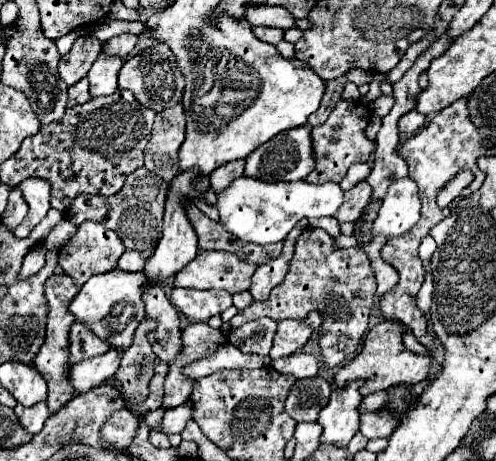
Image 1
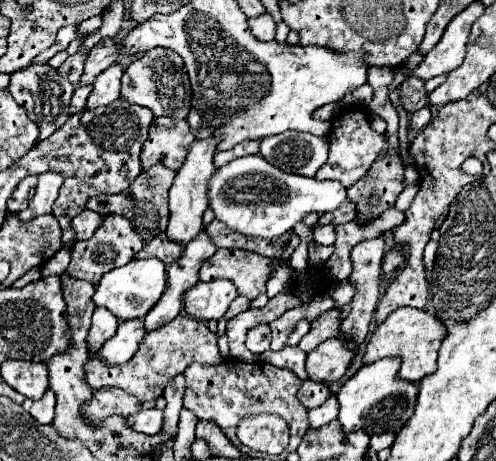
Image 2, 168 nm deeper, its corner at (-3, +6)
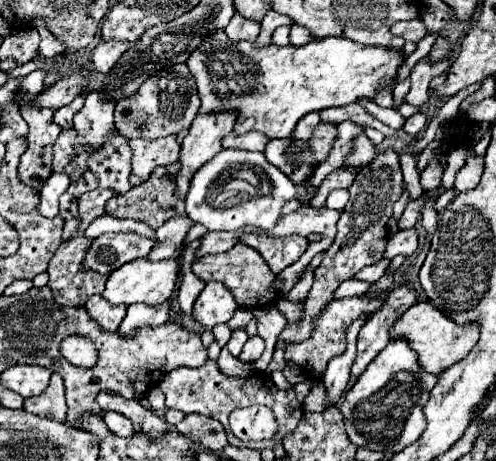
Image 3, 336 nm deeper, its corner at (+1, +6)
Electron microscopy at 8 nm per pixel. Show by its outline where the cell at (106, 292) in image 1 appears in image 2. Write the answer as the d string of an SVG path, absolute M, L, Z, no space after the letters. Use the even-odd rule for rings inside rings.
M156 258L130 260L126 266L106 272L98 282L92 298L96 306L108 308L118 318L118 322L126 322L132 318L144 318L146 312L160 300L164 288L166 288L166 266L160 260Z

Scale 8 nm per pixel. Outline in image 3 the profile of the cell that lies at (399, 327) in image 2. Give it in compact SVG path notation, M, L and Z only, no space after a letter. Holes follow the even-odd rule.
M418 302L408 308L408 312L396 322L396 326L390 332L392 336L406 336L410 346L418 352L420 366L426 372L438 374L442 368L448 368L450 364L456 364L474 348L478 342L478 324L454 324L448 316L444 316L436 306L430 302Z

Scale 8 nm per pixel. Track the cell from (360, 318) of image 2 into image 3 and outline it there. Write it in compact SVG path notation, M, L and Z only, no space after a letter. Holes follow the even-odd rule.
M362 316L348 328L348 332L346 332L346 336L348 336L346 352L342 356L336 356L334 360L330 360L330 364L328 364L328 368L326 368L324 376L322 376L322 384L324 384L328 400L330 400L328 406L334 406L342 398L342 392L348 386L350 366L352 366L354 356L356 356L356 338L358 338L358 332L360 332L364 322L366 322L366 318Z

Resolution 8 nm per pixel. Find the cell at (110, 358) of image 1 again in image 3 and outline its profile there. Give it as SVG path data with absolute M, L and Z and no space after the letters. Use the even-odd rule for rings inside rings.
M134 304L128 306L128 314L120 324L122 336L130 336L134 328L144 328L144 326L160 326L170 320L170 310L172 304L158 304L158 306L146 306L146 304Z

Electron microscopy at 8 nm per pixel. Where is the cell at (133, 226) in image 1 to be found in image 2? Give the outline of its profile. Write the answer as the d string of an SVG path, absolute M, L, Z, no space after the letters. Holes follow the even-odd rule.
M156 164L144 172L140 172L136 176L136 180L130 184L130 188L126 188L124 192L118 194L110 194L110 196L92 196L86 204L88 210L94 210L98 214L120 214L126 220L130 220L134 232L138 232L138 236L142 236L144 242L150 242L154 236L166 232L166 224L168 224L168 190L174 182L176 172L168 170L162 164Z

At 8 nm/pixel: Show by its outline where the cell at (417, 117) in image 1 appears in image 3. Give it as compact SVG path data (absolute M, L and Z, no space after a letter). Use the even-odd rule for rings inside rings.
M422 112L414 114L412 118L408 118L406 124L402 126L402 130L404 130L406 134L410 134L410 136L418 136L424 128L426 128L426 116L424 116Z

